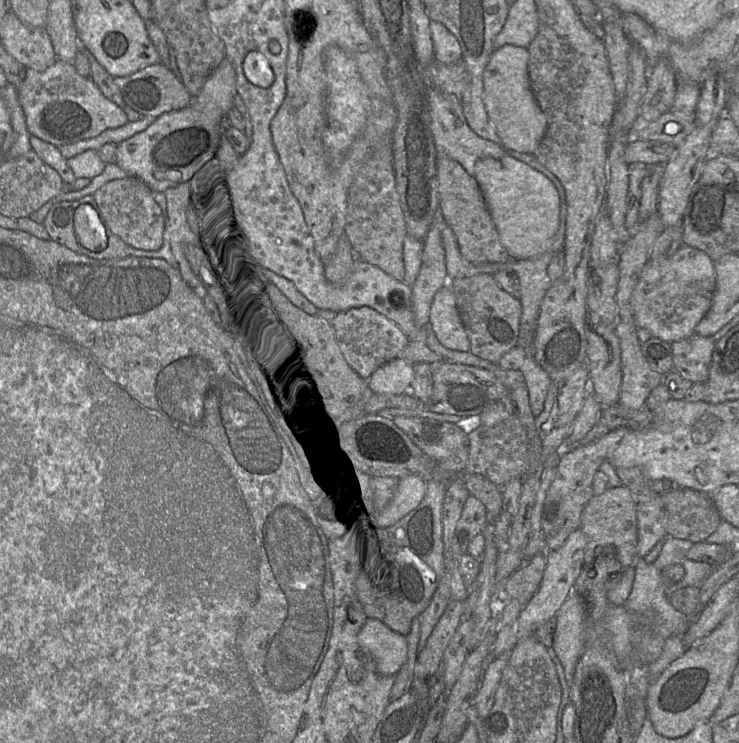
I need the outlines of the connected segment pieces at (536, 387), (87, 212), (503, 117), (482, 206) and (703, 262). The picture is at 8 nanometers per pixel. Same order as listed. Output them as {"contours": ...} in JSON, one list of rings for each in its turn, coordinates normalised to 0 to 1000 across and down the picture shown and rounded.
{"contours":[[[[721,464],[712,472],[712,482],[705,494],[709,503],[710,517],[716,529],[716,542],[721,559],[729,560],[736,549],[746,510],[740,501],[725,487],[721,478]]],[[[108,275],[100,284],[100,312],[111,328],[126,338],[143,331],[146,323],[139,292],[122,275]]],[[[685,59],[668,67],[654,98],[654,135],[660,159],[685,201],[724,209],[740,175],[740,159],[727,139],[714,101],[714,65]]],[[[591,207],[590,229],[595,279],[604,301],[613,310],[618,319],[624,343],[640,355],[690,355],[694,350],[704,350],[693,347],[679,330],[674,311],[644,241],[636,237],[620,218],[601,207]]],[[[930,330],[905,346],[878,349],[854,401],[861,439],[907,463],[936,452],[962,413],[968,374],[966,351],[954,339]]]]}

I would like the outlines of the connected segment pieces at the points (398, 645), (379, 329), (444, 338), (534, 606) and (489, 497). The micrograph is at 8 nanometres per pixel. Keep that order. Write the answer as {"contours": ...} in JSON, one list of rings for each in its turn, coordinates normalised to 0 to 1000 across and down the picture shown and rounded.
{"contours":[[[[495,829],[486,849],[488,872],[505,887],[517,910],[535,910],[549,887],[551,861],[509,832]]],[[[497,412],[456,421],[449,437],[468,487],[494,511],[499,511],[513,494],[541,482],[555,460],[551,451],[532,432]]],[[[602,382],[589,397],[581,433],[601,467],[624,474],[636,472],[636,458],[608,382]]],[[[786,711],[770,720],[765,732],[754,740],[737,744],[739,763],[731,789],[719,808],[708,816],[700,838],[701,861],[721,855],[744,832],[754,828],[762,812],[775,798],[777,786],[783,777],[793,739],[793,723]]],[[[627,637],[624,643],[636,665],[654,677],[663,700],[668,700],[679,684],[679,658],[650,638]]]]}

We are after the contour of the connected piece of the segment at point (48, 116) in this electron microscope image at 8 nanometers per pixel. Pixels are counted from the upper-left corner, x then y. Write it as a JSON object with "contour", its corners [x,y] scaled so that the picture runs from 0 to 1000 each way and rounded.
{"contour":[[[80,79],[60,96],[35,92],[34,105],[23,117],[23,125],[41,182],[77,198],[127,186],[145,174],[160,172],[173,164],[166,147],[145,133],[123,104],[110,102],[97,85]]]}

